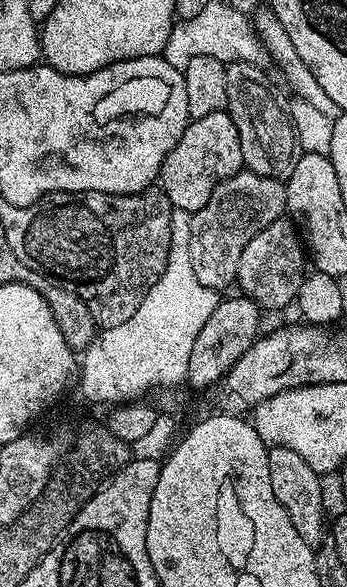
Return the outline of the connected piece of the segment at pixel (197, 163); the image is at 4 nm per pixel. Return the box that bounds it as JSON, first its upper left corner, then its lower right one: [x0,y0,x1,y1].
[160,109,243,215]

